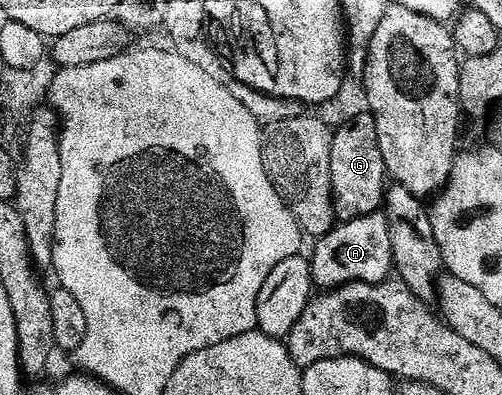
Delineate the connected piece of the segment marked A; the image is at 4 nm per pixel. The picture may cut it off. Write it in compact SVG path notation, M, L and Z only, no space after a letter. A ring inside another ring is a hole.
M383 210L370 213L366 217L352 219L348 223L340 223L332 232L315 240L310 262L312 264L312 282L324 291L334 291L337 287L345 287L347 283L386 283L393 274L392 250L390 249L390 227L386 225Z

